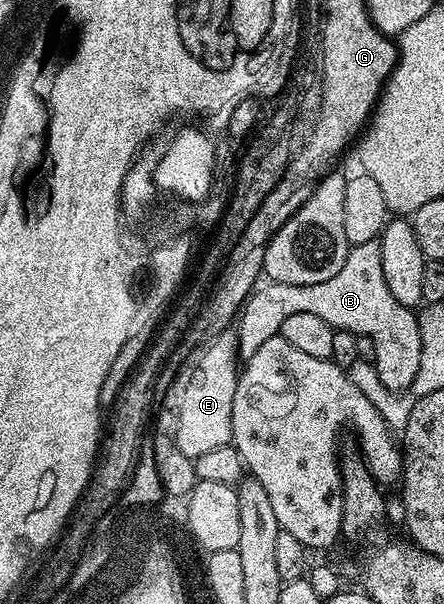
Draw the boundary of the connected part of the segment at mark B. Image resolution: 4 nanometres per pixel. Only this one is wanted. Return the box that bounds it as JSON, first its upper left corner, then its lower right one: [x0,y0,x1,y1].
[237,241,421,391]

